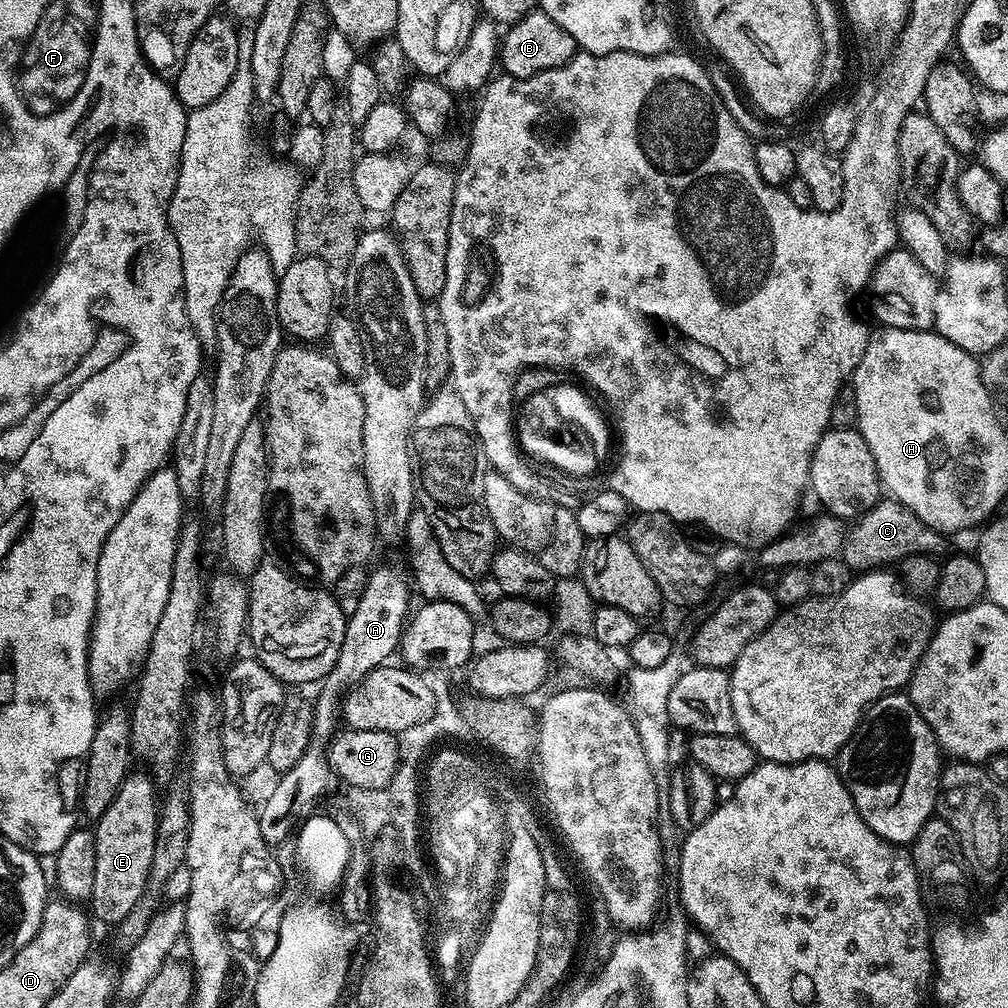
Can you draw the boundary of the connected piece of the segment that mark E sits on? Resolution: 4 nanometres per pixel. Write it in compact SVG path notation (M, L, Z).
M130 774L122 782L114 802L110 802L110 810L95 821L94 835L96 853L94 854L94 890L90 907L91 915L104 924L119 924L130 910L134 910L134 902L142 898L144 887L150 874L150 862L154 858L154 838L156 837L156 818L158 815L158 799L155 785L145 775Z

